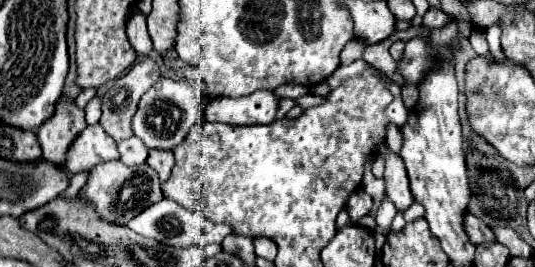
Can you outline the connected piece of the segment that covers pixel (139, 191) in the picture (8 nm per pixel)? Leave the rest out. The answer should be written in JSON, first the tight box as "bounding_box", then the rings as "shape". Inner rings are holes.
{"bounding_box":[81,159,163,225],"shape":[[[119,159],[105,161],[105,163],[99,163],[97,167],[93,167],[85,189],[81,189],[81,195],[95,203],[95,207],[103,215],[103,219],[107,219],[111,223],[119,223],[119,225],[125,225],[127,219],[139,215],[139,211],[143,211],[151,203],[157,203],[159,199],[163,199],[163,193],[159,187],[159,175],[153,167],[149,167],[147,163],[129,167]]]}

